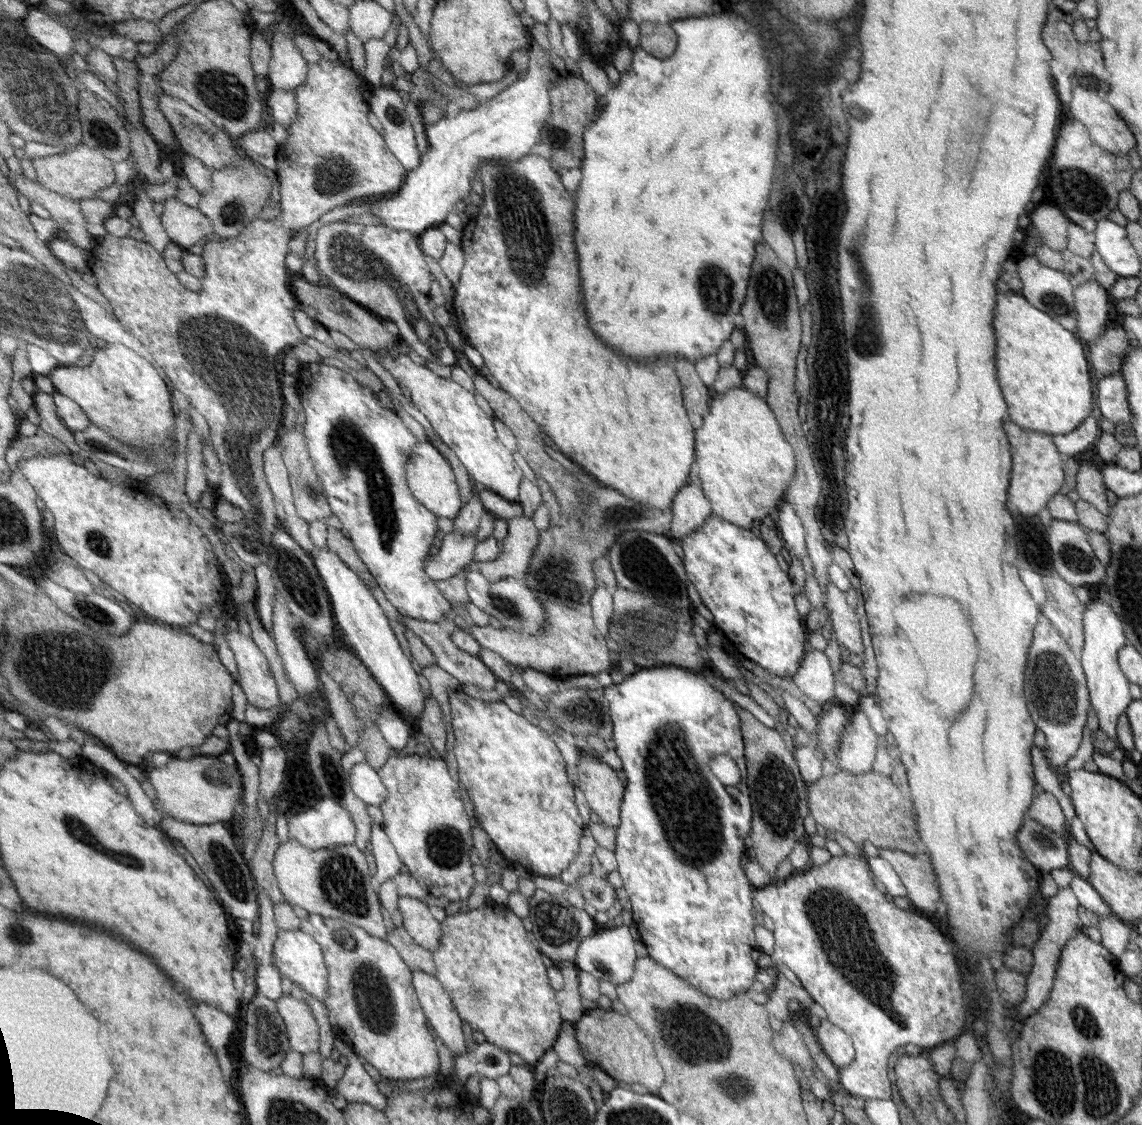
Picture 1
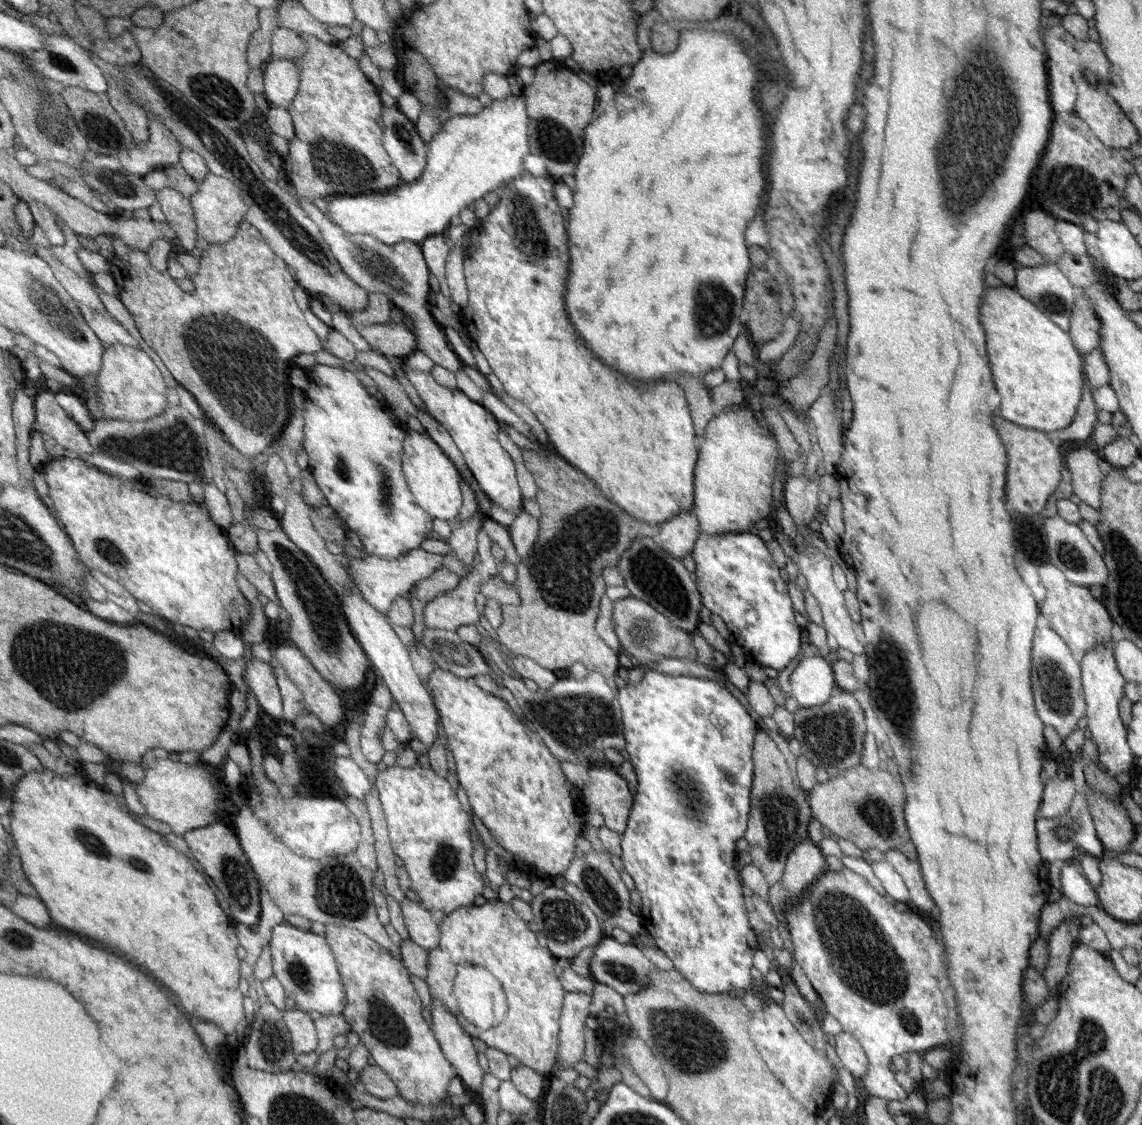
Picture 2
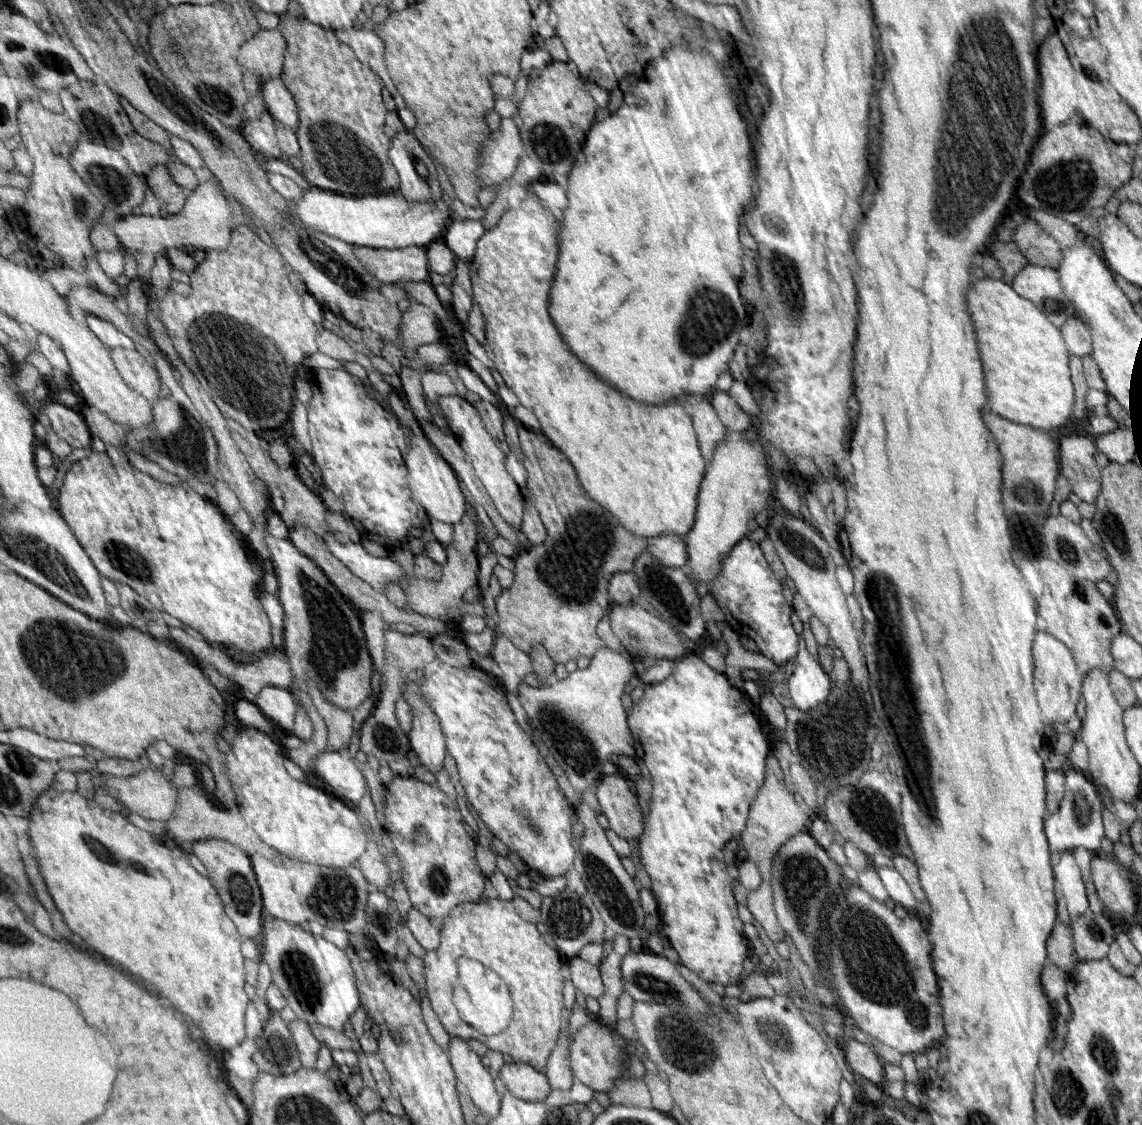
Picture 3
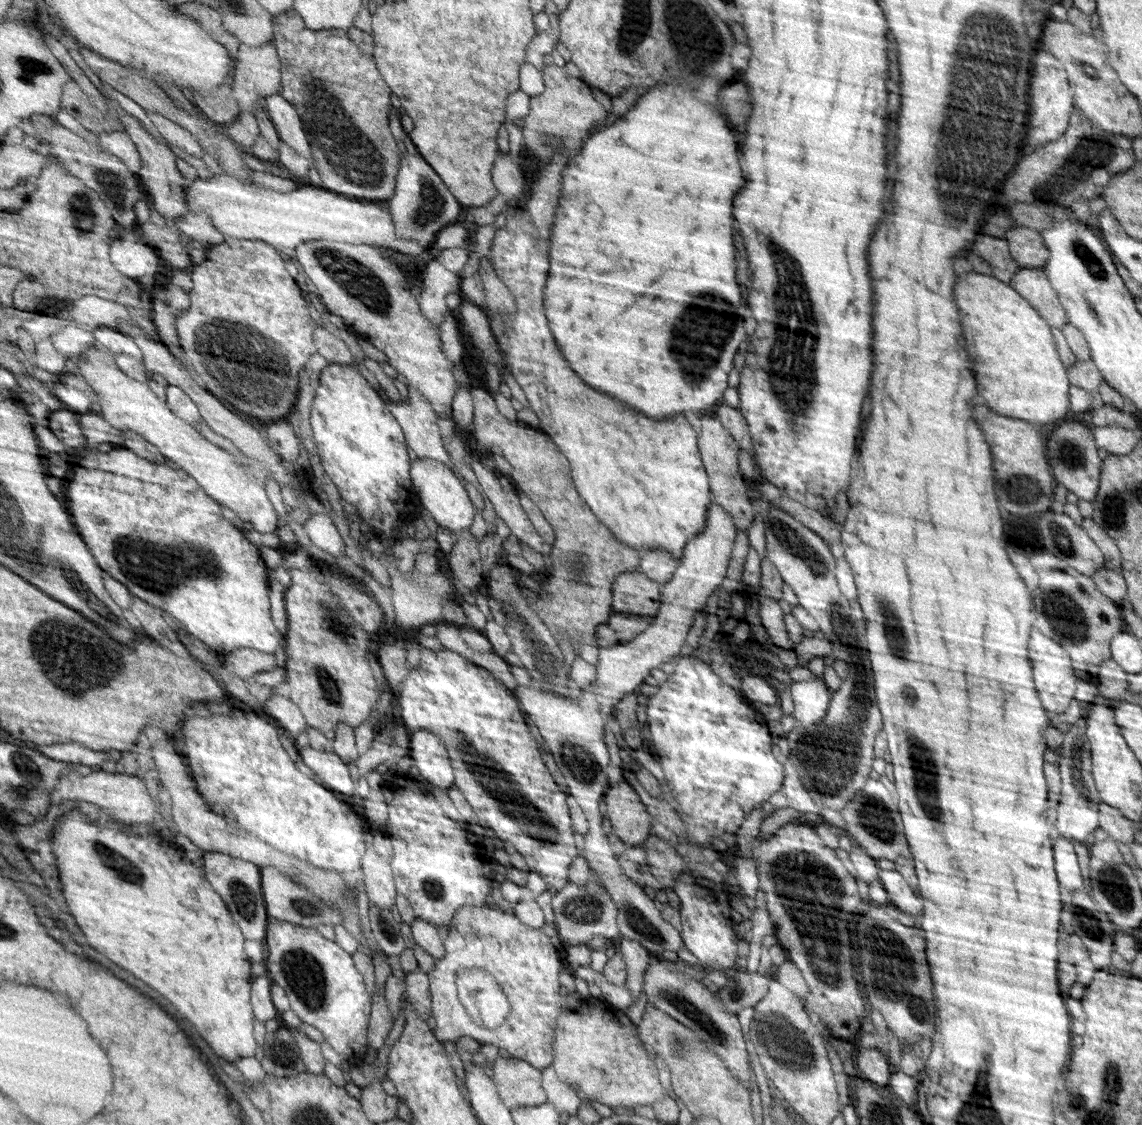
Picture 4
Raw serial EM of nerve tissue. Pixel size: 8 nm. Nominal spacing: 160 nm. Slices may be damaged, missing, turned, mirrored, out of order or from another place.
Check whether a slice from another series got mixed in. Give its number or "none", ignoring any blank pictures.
none

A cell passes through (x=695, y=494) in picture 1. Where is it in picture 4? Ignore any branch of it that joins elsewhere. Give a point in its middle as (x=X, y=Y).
(x=658, y=565)

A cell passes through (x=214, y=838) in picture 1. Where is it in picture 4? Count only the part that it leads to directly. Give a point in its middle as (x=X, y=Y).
(x=240, y=882)

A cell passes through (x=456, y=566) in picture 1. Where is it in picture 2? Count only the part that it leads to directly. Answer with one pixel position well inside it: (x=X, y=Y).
(x=382, y=581)

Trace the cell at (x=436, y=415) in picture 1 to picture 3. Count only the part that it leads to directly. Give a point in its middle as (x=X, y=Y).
(x=464, y=421)

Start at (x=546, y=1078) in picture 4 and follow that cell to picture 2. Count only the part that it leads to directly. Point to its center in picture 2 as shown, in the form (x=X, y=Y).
(x=576, y=1012)

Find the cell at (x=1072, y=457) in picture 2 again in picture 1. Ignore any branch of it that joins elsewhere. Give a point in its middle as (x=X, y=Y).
(x=1089, y=486)

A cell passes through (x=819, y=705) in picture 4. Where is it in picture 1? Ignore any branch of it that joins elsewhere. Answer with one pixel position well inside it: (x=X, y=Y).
(x=815, y=680)

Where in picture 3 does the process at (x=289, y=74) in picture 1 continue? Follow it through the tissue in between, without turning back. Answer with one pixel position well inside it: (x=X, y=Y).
(x=280, y=102)

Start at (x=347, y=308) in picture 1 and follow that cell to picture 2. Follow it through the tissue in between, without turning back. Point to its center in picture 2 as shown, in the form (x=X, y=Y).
(x=398, y=340)

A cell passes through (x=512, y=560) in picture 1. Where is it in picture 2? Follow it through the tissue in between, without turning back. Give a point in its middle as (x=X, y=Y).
(x=525, y=531)

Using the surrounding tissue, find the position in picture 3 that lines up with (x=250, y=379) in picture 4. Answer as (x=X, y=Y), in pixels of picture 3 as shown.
(x=250, y=379)

